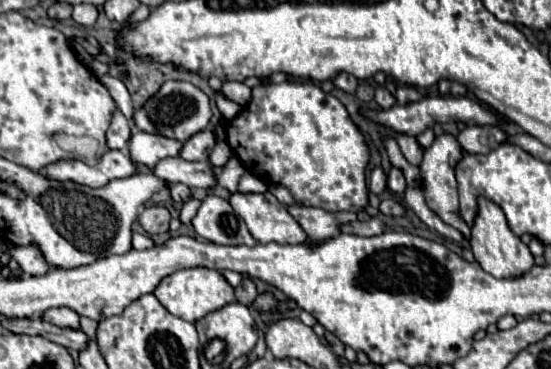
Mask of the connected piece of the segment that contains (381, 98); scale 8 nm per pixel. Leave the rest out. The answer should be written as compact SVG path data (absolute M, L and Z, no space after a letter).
M378 86L378 88L376 88L376 96L374 96L374 100L376 100L378 106L384 108L384 110L396 104L396 98L394 98L394 96L384 88L384 86Z

